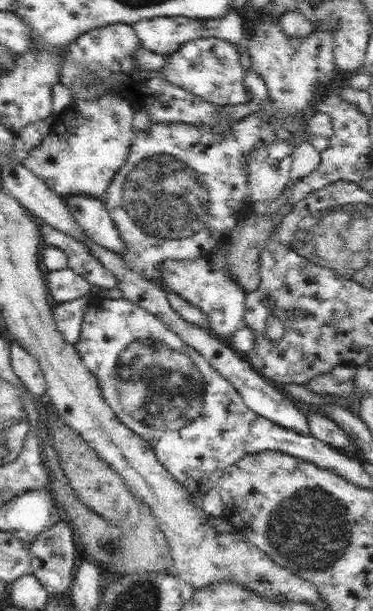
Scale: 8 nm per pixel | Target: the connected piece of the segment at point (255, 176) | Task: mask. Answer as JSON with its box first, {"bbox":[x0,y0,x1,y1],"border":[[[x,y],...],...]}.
{"bbox":[246,139,297,202],"border":[[[276,139],[271,146],[262,146],[249,153],[246,162],[248,174],[247,187],[252,200],[273,202],[283,193],[283,189],[291,182],[293,151],[297,143]]]}

